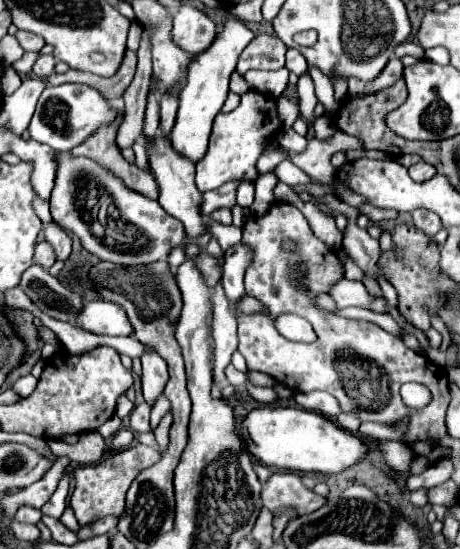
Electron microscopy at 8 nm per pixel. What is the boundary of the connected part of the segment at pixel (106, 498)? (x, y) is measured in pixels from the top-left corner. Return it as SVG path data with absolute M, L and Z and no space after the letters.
M137 444L133 448L127 448L119 454L115 454L113 458L107 458L107 460L101 460L99 464L95 466L81 466L81 468L75 468L73 470L73 476L75 476L75 486L77 490L73 490L71 494L71 506L73 506L73 512L77 514L77 520L81 526L93 522L93 520L99 520L99 518L105 518L105 516L115 516L119 518L123 514L123 508L125 508L125 494L131 486L131 482L135 480L135 476L149 468L151 464L155 464L159 460L159 452L155 448L149 448L149 446L143 446L143 444Z

